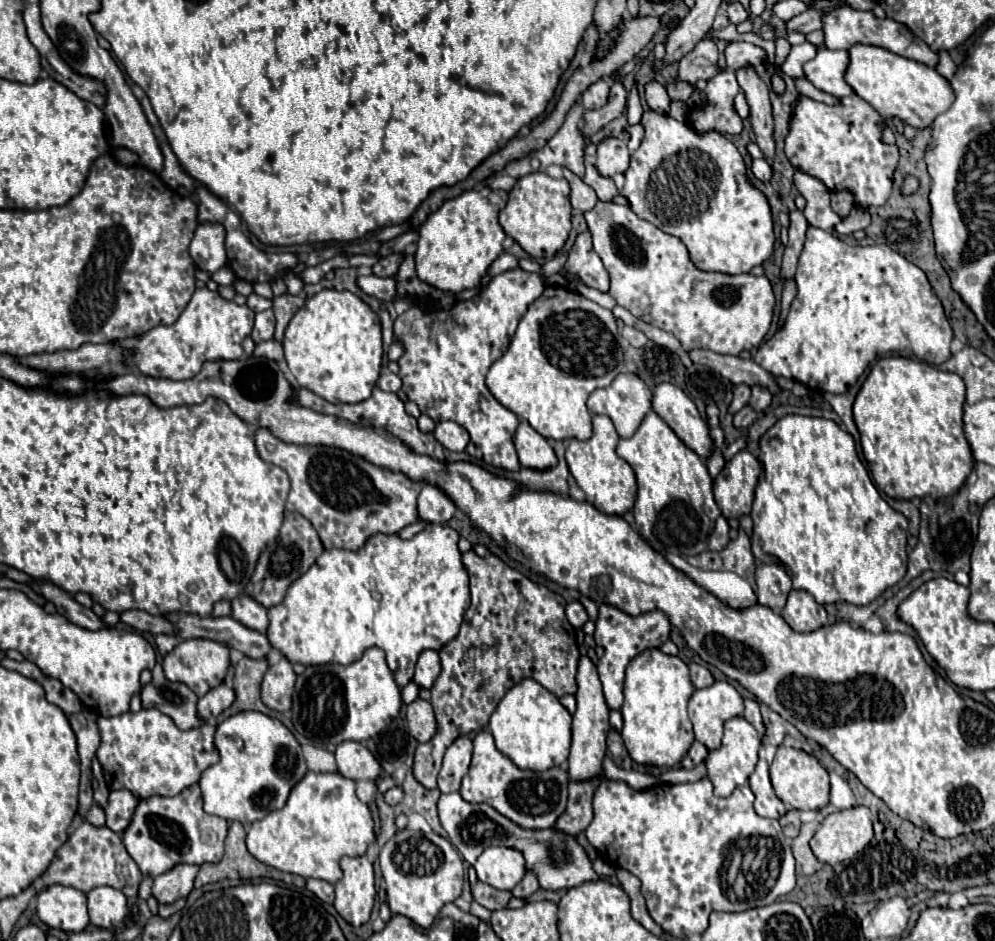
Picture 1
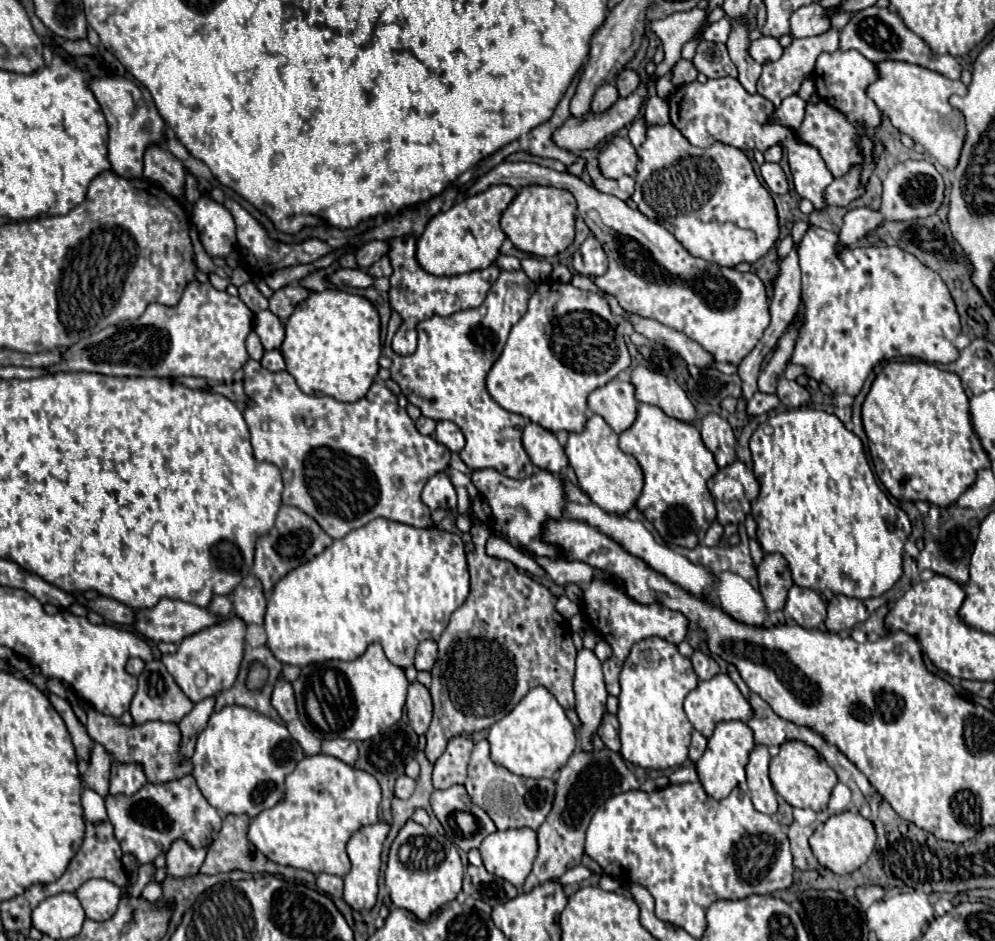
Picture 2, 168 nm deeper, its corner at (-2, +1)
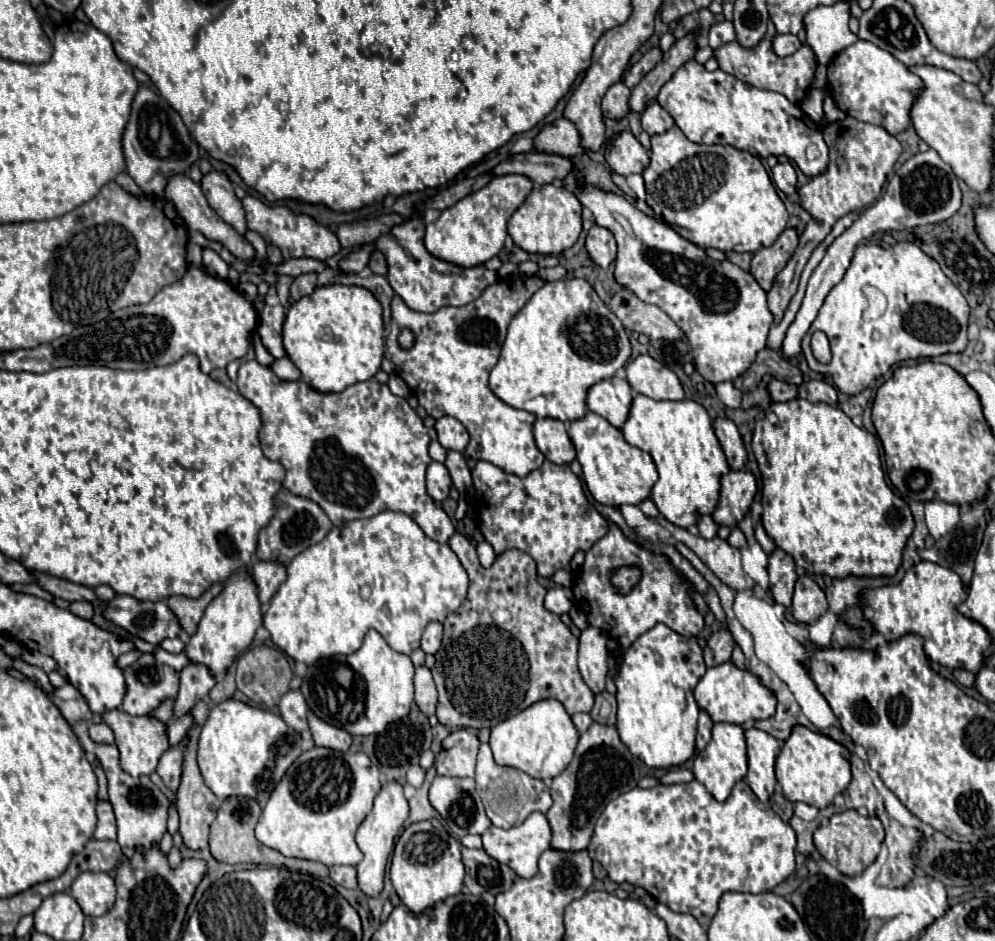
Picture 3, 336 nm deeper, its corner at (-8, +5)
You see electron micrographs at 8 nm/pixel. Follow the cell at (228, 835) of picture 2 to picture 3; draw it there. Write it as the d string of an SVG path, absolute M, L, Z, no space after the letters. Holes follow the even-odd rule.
M230 797L226 799L220 809L218 817L210 827L210 853L216 861L222 863L254 863L254 865L274 865L274 867L286 867L290 871L306 871L314 877L328 877L328 869L322 863L314 861L302 861L302 859L290 859L284 857L282 853L268 849L254 837L254 827L260 817L260 805L254 799L242 799L242 797Z

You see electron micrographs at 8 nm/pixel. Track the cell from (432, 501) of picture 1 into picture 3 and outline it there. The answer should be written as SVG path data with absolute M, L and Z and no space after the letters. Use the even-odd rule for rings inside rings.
M432 461L428 465L428 471L426 471L426 487L428 487L428 495L434 501L442 503L442 501L448 499L448 493L450 493L450 487L452 487L452 479L450 479L448 469L442 463Z

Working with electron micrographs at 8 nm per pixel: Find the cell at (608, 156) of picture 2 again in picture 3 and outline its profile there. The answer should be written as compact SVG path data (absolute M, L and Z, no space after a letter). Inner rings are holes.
M620 133L610 149L606 149L606 163L610 169L618 175L632 175L632 173L642 173L648 167L648 153L640 145L640 141L632 133Z

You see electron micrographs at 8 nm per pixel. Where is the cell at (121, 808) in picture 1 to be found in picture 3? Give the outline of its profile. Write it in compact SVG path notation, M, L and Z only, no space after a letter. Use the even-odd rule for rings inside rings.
M114 709L102 715L104 723L112 727L116 737L116 747L120 749L120 767L130 773L132 777L152 775L156 771L160 755L168 749L168 737L166 737L166 725L152 719L152 717L132 717L126 715L122 709Z

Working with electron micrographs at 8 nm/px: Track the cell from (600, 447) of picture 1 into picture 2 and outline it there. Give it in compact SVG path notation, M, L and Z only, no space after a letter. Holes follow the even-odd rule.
M590 415L584 425L584 431L570 433L564 451L576 471L580 489L590 497L594 505L612 515L624 515L636 505L636 499L640 497L640 491L644 487L642 469L632 455L620 451L618 435L600 415Z

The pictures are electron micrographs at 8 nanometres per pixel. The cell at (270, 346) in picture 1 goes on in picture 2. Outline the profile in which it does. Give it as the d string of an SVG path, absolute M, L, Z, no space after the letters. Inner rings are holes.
M266 351L260 363L262 363L268 371L272 371L272 373L286 369L286 363L284 363L284 357L282 357L280 351Z

